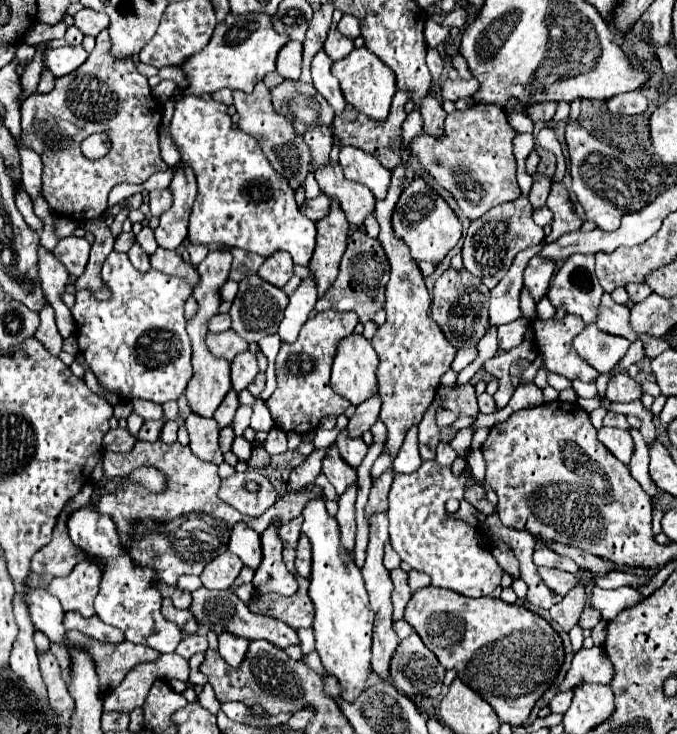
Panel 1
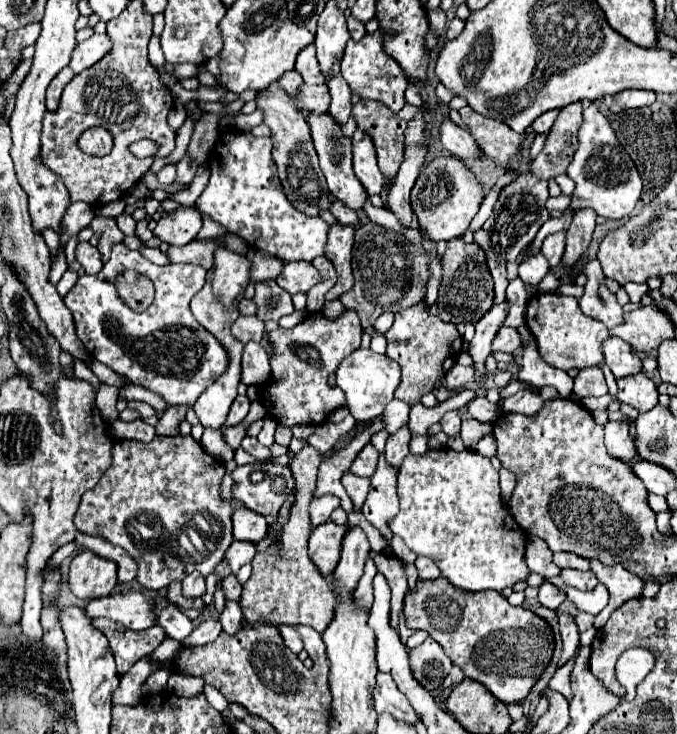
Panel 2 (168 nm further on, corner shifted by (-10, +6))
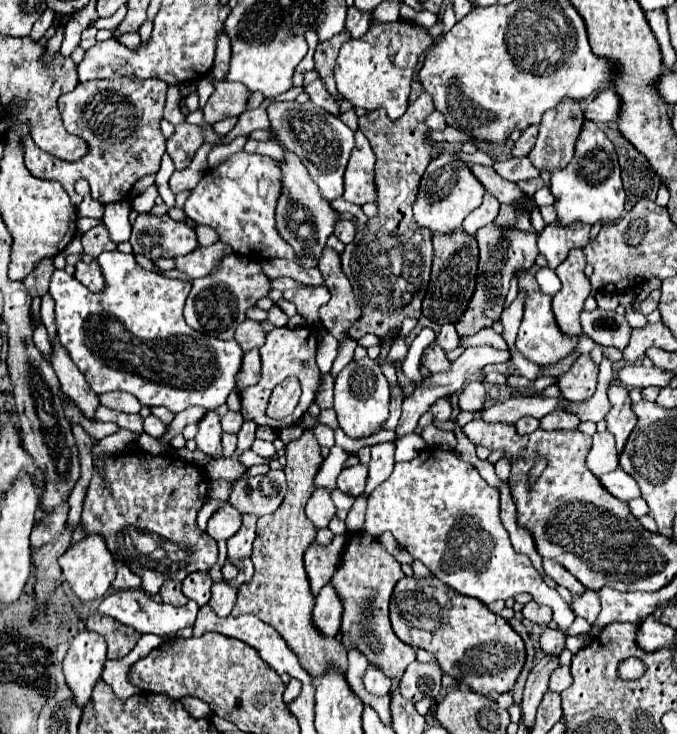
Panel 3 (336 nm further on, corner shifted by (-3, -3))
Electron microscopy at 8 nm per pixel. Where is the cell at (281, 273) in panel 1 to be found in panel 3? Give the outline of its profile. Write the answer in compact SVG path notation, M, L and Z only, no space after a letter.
M307 286L285 290L283 298L297 306L297 314L303 316L309 324L319 322L319 308L329 302L329 290L325 286Z

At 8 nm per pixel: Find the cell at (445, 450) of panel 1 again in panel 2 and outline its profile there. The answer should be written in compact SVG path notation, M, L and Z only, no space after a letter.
M448 411L448 413L442 417L440 425L442 425L442 431L444 431L446 435L450 435L450 437L460 435L460 415L458 415L458 411Z

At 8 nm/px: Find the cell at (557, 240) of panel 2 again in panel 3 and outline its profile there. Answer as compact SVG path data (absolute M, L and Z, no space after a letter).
M553 222L547 224L543 234L537 238L539 252L543 252L549 260L549 268L557 268L573 248L581 248L589 240L589 226L581 222L573 222L569 226L559 226Z

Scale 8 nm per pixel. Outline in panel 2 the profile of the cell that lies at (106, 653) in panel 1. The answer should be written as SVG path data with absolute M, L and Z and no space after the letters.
M94 619L92 623L110 639L110 649L116 657L116 669L120 675L128 673L128 669L136 661L152 653L166 639L166 633L162 633L162 629L158 627L150 627L144 631L130 631L122 629L120 625L114 625L112 621Z

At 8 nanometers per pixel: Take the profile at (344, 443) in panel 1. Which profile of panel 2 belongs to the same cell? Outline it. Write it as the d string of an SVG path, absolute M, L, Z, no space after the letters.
M372 443L366 445L366 449L362 449L356 459L352 461L350 465L350 471L354 471L354 475L360 475L360 477L370 477L374 471L376 471L376 463L378 463L378 451L374 449Z

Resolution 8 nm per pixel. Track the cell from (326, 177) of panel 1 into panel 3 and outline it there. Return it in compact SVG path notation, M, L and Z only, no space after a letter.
M271 102L267 106L269 116L269 130L275 134L275 138L293 152L303 166L309 170L311 178L319 186L325 200L335 200L343 196L343 172L347 166L347 160L351 156L355 136L353 130L349 130L337 116L327 114L323 108L315 106L313 102L299 104L299 102Z

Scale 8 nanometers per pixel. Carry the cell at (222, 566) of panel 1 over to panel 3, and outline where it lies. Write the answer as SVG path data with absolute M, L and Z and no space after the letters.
M243 514L241 516L241 528L237 534L233 534L227 540L227 548L229 548L229 558L233 560L243 560L249 558L251 554L251 546L255 540L255 524L257 524L257 516L255 514Z

